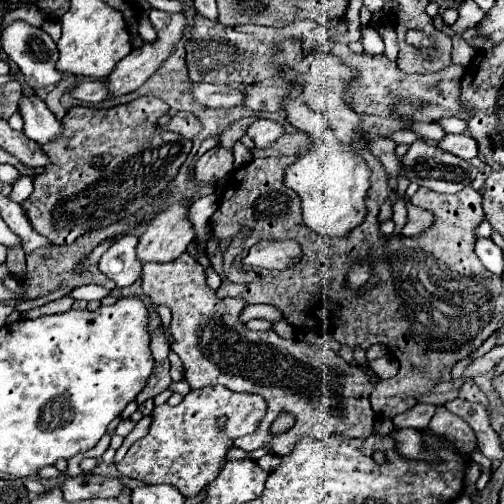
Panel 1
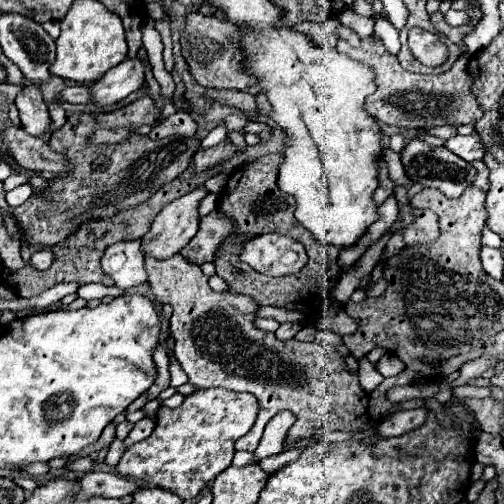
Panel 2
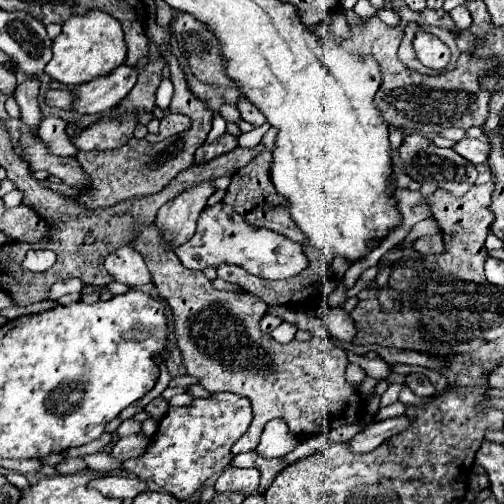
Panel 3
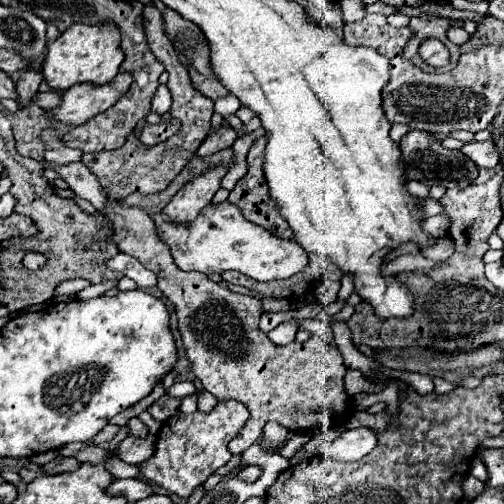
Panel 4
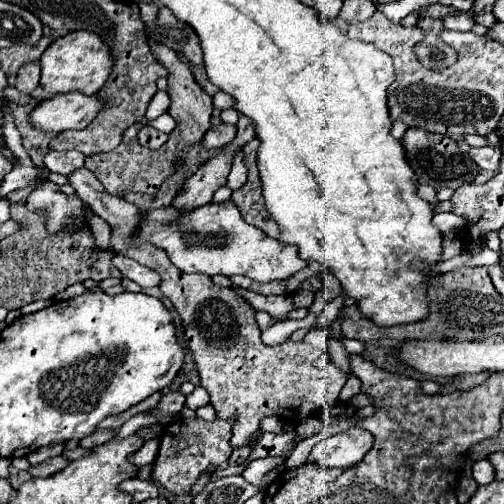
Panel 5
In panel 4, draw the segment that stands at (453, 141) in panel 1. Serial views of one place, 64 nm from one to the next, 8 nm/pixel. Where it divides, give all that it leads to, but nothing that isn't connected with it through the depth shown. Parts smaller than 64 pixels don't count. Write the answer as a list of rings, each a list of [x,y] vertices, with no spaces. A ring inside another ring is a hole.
[[[488,140],[488,142],[472,142],[472,144],[466,144],[462,148],[462,152],[480,168],[496,168],[496,164],[500,162],[500,156],[494,148],[494,142]]]

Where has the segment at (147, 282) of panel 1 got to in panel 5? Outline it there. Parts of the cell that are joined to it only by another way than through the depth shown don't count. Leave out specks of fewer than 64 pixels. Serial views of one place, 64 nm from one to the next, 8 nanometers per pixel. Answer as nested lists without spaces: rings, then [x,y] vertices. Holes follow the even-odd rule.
[[[88,168],[76,170],[68,176],[68,180],[76,190],[76,196],[112,226],[112,246],[116,252],[134,258],[162,276],[160,290],[174,304],[184,322],[186,344],[194,354],[202,388],[210,394],[210,402],[217,416],[222,420],[234,420],[230,440],[232,446],[246,446],[264,416],[282,416],[286,420],[300,422],[314,414],[318,416],[322,414],[322,408],[336,404],[338,394],[346,382],[344,374],[336,366],[326,370],[318,370],[314,366],[316,358],[328,350],[328,336],[324,330],[310,328],[300,342],[286,340],[278,346],[266,346],[260,340],[254,308],[234,290],[216,286],[204,274],[180,272],[170,264],[164,250],[158,250],[150,244],[140,248],[130,244],[130,236],[142,220],[142,212],[134,204],[106,194],[98,178]]]

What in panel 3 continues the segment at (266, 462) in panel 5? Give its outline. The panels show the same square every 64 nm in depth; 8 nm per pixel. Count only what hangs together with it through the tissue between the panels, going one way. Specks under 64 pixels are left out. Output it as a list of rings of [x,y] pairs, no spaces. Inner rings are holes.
[[[230,466],[216,480],[214,488],[218,492],[242,490],[248,496],[254,496],[254,494],[258,494],[258,482],[260,482],[260,472],[256,468],[232,468]]]

